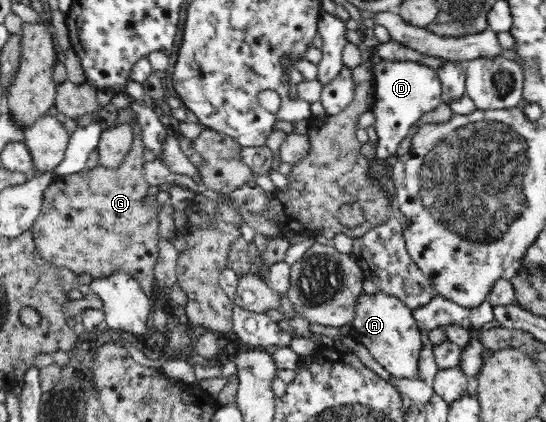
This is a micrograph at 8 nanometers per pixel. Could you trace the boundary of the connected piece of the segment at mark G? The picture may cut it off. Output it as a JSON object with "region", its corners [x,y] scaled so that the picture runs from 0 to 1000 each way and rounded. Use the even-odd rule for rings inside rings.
{"region":[[[242,275],[236,289],[240,306],[244,308],[244,346],[240,355],[227,370],[223,379],[222,393],[216,393],[212,400],[192,398],[185,391],[178,391],[178,396],[168,403],[154,400],[148,408],[141,408],[137,412],[123,412],[119,417],[110,417],[108,427],[101,434],[93,436],[86,450],[82,450],[81,464],[81,483],[77,488],[75,507],[64,531],[55,540],[57,557],[60,557],[60,569],[64,576],[64,588],[68,590],[68,600],[75,604],[75,611],[88,623],[104,628],[110,635],[126,637],[132,647],[143,649],[165,649],[168,659],[192,659],[211,647],[229,647],[236,652],[236,656],[244,656],[244,661],[255,668],[262,692],[277,706],[282,697],[282,645],[280,635],[284,630],[286,600],[291,592],[291,564],[289,564],[289,509],[269,488],[269,483],[262,483],[262,472],[269,464],[269,450],[273,450],[275,436],[266,429],[266,419],[262,419],[262,389],[266,389],[266,372],[262,372],[262,358],[267,353],[266,341],[262,339],[262,325],[258,318],[258,301],[251,284]]]}

